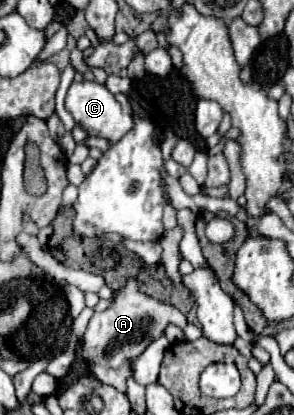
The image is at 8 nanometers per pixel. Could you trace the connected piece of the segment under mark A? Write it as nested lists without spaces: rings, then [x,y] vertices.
[[[128,278],[126,284],[114,292],[112,304],[104,312],[94,312],[90,318],[82,336],[82,360],[88,364],[88,370],[94,378],[126,394],[126,380],[134,374],[134,360],[148,348],[150,342],[164,336],[168,324],[184,328],[188,322],[178,308],[144,294],[138,286],[138,280]]]

